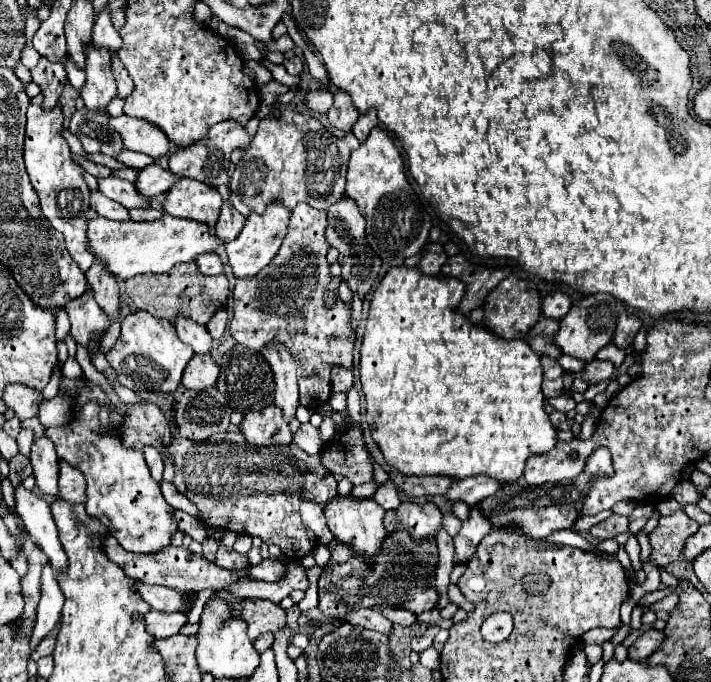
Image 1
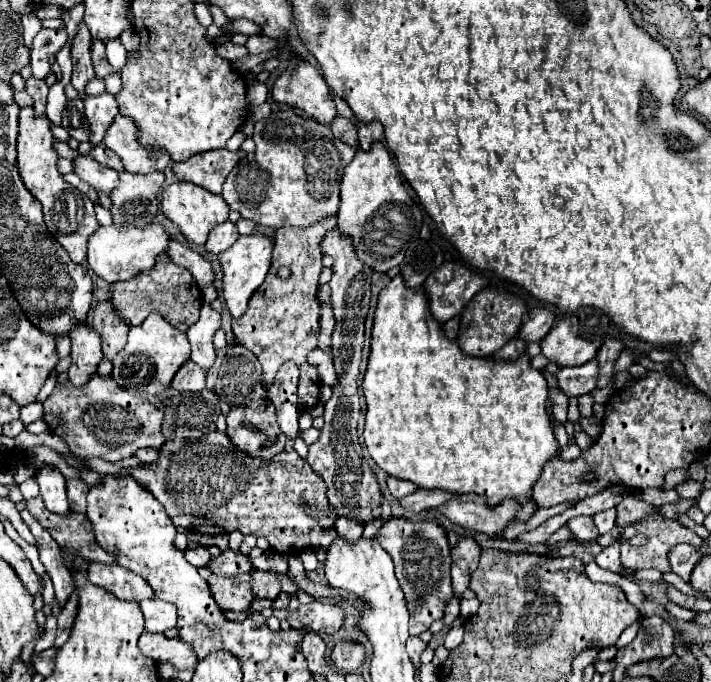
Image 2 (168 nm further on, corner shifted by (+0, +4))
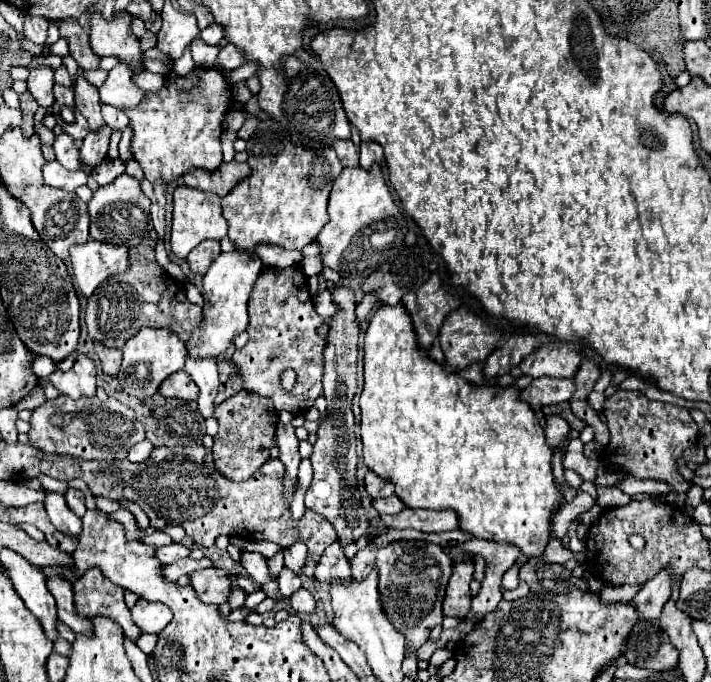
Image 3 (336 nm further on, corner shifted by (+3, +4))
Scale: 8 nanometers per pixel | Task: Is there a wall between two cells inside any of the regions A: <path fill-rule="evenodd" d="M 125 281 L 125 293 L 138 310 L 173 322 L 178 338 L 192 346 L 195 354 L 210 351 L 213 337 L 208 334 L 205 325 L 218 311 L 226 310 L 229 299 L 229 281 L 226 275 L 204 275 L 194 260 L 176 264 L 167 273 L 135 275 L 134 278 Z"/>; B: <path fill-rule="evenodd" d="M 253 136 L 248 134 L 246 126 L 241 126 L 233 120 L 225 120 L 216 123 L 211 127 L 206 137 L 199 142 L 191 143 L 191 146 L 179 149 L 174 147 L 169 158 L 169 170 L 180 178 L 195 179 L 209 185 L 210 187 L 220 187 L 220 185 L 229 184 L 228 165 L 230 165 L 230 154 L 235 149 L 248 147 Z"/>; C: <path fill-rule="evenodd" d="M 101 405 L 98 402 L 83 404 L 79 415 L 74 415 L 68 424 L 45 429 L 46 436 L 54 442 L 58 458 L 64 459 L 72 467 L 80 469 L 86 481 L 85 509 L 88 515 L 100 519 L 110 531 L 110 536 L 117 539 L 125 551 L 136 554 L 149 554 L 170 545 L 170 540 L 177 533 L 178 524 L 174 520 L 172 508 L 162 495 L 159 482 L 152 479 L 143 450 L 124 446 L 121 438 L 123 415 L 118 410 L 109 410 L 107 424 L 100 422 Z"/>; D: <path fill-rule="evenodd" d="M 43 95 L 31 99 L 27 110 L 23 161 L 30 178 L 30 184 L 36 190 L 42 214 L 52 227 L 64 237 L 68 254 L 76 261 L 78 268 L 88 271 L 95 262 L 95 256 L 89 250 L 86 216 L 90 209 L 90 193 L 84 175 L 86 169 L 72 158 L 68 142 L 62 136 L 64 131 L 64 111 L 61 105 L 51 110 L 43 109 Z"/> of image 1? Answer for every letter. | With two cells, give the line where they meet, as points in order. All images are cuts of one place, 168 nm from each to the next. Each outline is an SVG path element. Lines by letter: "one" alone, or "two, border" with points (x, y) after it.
A: two, border (173, 322), (180, 313), (193, 322), (204, 326)
B: one
C: one
D: one

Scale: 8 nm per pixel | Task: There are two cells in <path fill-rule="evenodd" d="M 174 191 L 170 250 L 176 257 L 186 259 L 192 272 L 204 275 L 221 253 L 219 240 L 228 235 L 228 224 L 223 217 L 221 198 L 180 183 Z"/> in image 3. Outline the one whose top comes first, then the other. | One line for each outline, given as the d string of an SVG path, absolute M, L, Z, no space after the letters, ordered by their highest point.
M180 183L174 191L170 250L176 257L186 259L189 252L205 239L220 240L228 235L228 224L223 217L221 198L218 195L198 191Z
M205 239L189 252L186 261L192 272L204 275L220 253L221 243L218 239Z

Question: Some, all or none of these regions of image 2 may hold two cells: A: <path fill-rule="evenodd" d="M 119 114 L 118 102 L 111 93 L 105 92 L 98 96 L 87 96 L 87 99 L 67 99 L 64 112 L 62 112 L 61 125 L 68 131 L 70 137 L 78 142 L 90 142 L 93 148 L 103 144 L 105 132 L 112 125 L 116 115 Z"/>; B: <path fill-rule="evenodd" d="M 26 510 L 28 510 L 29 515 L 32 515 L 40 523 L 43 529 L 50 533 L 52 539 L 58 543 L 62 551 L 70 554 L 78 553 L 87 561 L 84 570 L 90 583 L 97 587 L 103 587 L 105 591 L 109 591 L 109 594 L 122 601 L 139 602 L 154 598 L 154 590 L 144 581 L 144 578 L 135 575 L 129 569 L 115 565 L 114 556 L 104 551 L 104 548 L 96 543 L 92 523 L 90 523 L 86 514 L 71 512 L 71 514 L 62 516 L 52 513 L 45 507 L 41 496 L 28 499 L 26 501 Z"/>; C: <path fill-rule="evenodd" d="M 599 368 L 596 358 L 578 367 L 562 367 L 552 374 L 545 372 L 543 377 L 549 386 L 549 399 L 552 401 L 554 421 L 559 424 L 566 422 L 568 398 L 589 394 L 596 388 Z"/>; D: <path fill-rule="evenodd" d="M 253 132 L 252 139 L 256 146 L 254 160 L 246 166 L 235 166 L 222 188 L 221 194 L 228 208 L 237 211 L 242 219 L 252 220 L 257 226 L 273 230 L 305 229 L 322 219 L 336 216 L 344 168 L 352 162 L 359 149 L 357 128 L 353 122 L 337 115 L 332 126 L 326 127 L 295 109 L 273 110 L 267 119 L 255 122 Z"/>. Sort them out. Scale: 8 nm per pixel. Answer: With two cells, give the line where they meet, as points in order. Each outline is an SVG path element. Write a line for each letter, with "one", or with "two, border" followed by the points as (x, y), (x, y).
A: two, border (83, 100), (82, 107), (87, 118), (89, 140)
B: two, border (87, 562), (89, 560), (114, 564)
C: two, border (554, 374), (557, 388), (569, 397)
D: two, border (331, 127), (331, 132), (338, 139), (356, 149)

